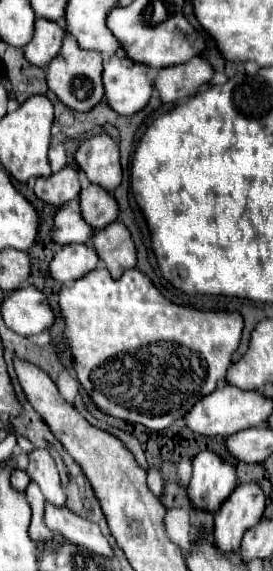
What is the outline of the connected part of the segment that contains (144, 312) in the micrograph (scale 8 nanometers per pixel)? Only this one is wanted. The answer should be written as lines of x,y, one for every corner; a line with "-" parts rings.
96,267
94,271
90,271
86,277
74,281
72,285
64,285
62,291
58,293
58,307
60,307
60,313
62,313
62,319
64,319
64,337
66,337
66,343
70,347
70,353
72,353
72,359
74,359
74,371
76,371
76,377
82,385
82,389
90,395
90,399
94,401
94,405
110,415
110,417
116,417
116,419
124,419
124,421
130,421
130,423
140,423
152,431
160,431
160,429
166,429
168,425
172,425
176,419
182,419
194,403
198,403
202,397
206,397
208,393
212,393
216,389
216,383
220,379
226,377
226,369
232,365
230,357
232,353
236,351
238,343
240,343
240,335
242,335
242,317
240,315
232,315
232,313
214,313
214,311
196,311
196,309
190,309
190,307
180,307
168,299
164,299
160,295
160,291
150,283
150,279
140,273
138,269
128,269
120,279
112,279
110,273
106,271
106,267

